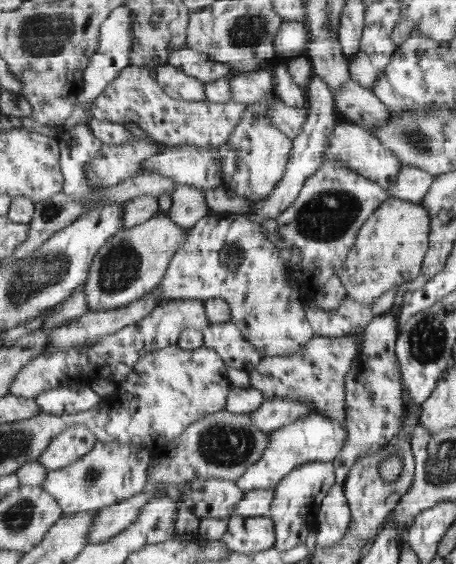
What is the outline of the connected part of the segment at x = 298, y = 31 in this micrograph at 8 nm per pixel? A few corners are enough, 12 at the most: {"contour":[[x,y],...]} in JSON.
{"contour":[[284,22],[274,39],[278,57],[305,55],[310,30]]}

